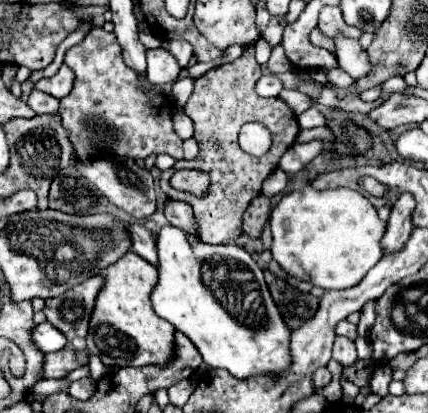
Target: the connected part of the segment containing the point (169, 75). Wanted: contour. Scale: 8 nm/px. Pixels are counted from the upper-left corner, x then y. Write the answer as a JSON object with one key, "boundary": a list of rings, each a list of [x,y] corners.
{"boundary":[[[151,48],[147,50],[147,78],[153,84],[165,84],[173,82],[179,74],[181,66],[177,60],[163,48]]]}

